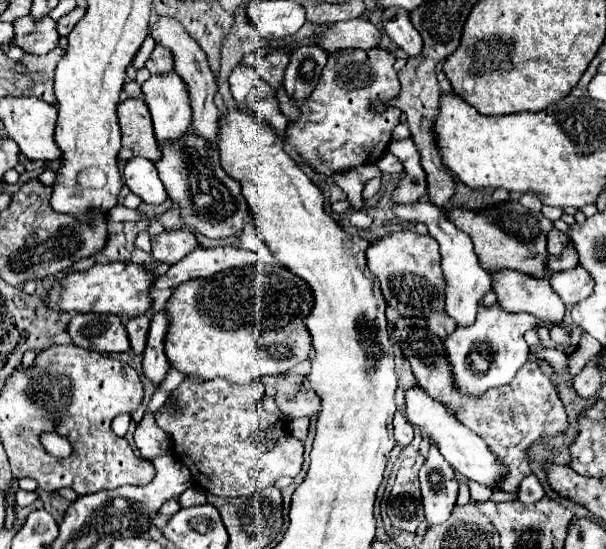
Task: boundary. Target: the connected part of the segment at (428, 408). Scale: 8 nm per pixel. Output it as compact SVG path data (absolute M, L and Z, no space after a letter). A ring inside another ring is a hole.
M417 384L409 386L403 392L403 398L405 398L403 406L405 406L407 420L421 430L421 436L425 440L429 440L431 444L435 444L439 448L443 458L455 470L459 470L461 474L465 474L471 480L475 480L479 484L485 484L489 488L493 488L497 484L497 480L501 480L501 476L505 476L505 468L501 468L501 462L497 460L497 456L493 456L493 452L489 452L487 444L475 432L465 428L461 422L457 422L455 416L449 414L447 408L441 402L429 398Z

